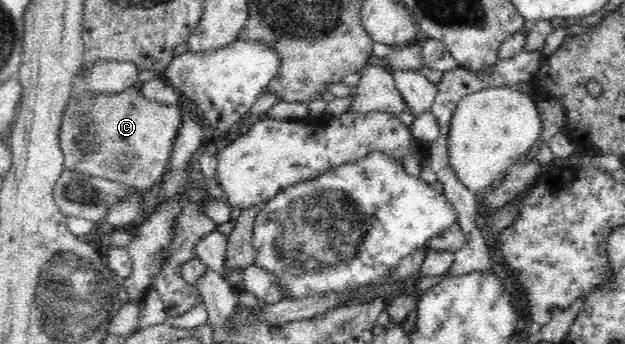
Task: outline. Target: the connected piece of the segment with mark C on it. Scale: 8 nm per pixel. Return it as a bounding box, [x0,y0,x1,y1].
[59,85,183,189]

